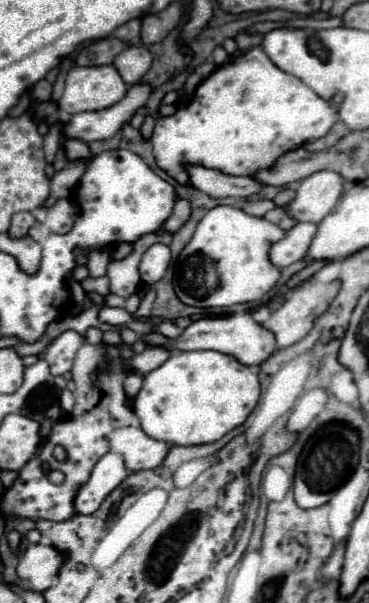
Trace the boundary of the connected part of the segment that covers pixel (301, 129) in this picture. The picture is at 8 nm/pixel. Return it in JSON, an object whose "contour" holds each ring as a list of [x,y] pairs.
{"contour":[[[256,46],[248,52],[240,52],[240,56],[230,56],[228,62],[218,66],[198,84],[190,102],[180,106],[172,116],[156,120],[152,152],[158,168],[184,186],[190,186],[184,162],[200,162],[200,166],[212,166],[212,170],[224,170],[224,174],[232,176],[252,176],[256,170],[260,170],[260,166],[272,166],[272,162],[276,162],[284,150],[324,138],[338,122],[336,106],[340,106],[340,98],[336,98],[336,102],[324,102],[324,98],[320,98],[314,90],[308,90],[308,86],[304,86],[304,82],[300,82],[296,76],[284,74],[284,70],[274,66],[264,50]]]}

